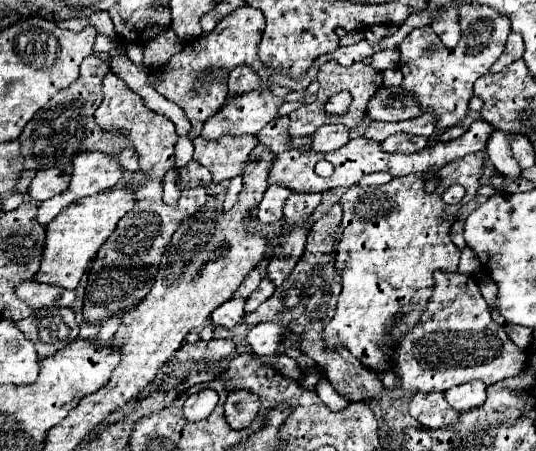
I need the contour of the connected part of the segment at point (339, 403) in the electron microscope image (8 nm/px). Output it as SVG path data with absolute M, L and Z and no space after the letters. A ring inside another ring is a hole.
M324 378L322 384L316 388L316 394L320 396L320 400L332 410L332 412L338 412L343 410L349 402L346 398L341 396L338 392L334 392L334 388L330 388L330 382Z

